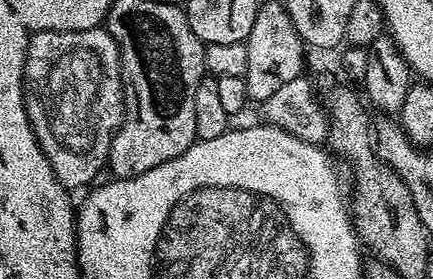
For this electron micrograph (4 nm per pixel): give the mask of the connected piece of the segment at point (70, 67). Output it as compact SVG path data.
M104 26L86 31L38 31L28 42L25 108L31 129L57 180L67 189L88 188L108 164L113 133L125 114L120 70L101 63L93 48L93 43L108 44L109 33Z

